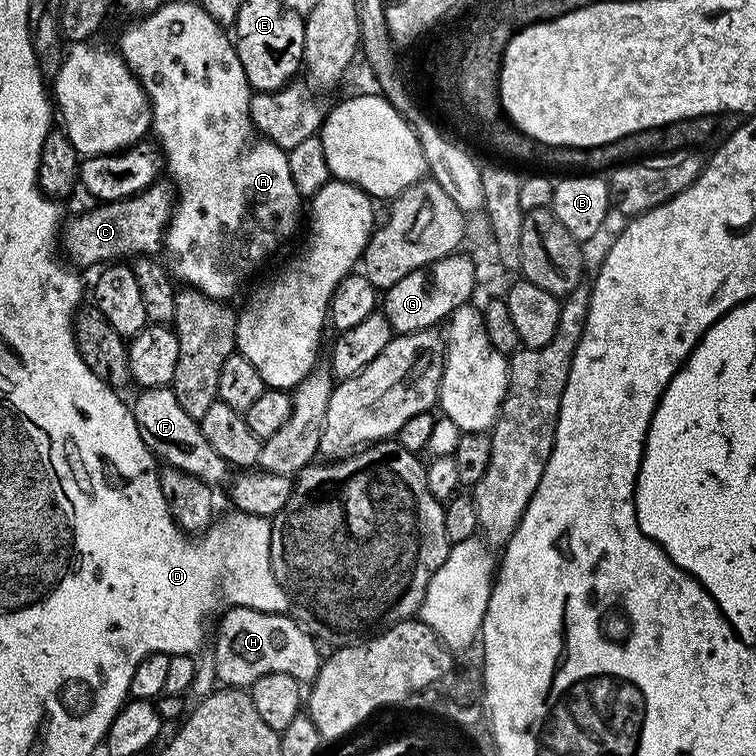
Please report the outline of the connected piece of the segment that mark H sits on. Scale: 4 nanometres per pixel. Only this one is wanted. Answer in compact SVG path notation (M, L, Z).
M235 606L229 607L227 611L228 613L221 618L220 625L216 628L216 641L210 645L216 667L216 679L221 685L247 689L258 678L262 678L262 674L272 673L290 674L301 682L315 680L322 663L322 655L320 656L315 642L312 641L313 633L306 630L305 625L297 622L291 615L282 612L263 612Z

